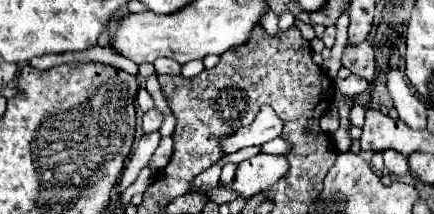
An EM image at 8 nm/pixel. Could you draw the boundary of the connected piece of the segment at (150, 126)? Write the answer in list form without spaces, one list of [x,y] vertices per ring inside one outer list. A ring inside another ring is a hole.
[[[156,108],[148,110],[144,116],[142,116],[142,130],[144,134],[150,134],[150,132],[156,132],[160,126],[162,126],[162,120],[164,120],[164,114]]]

